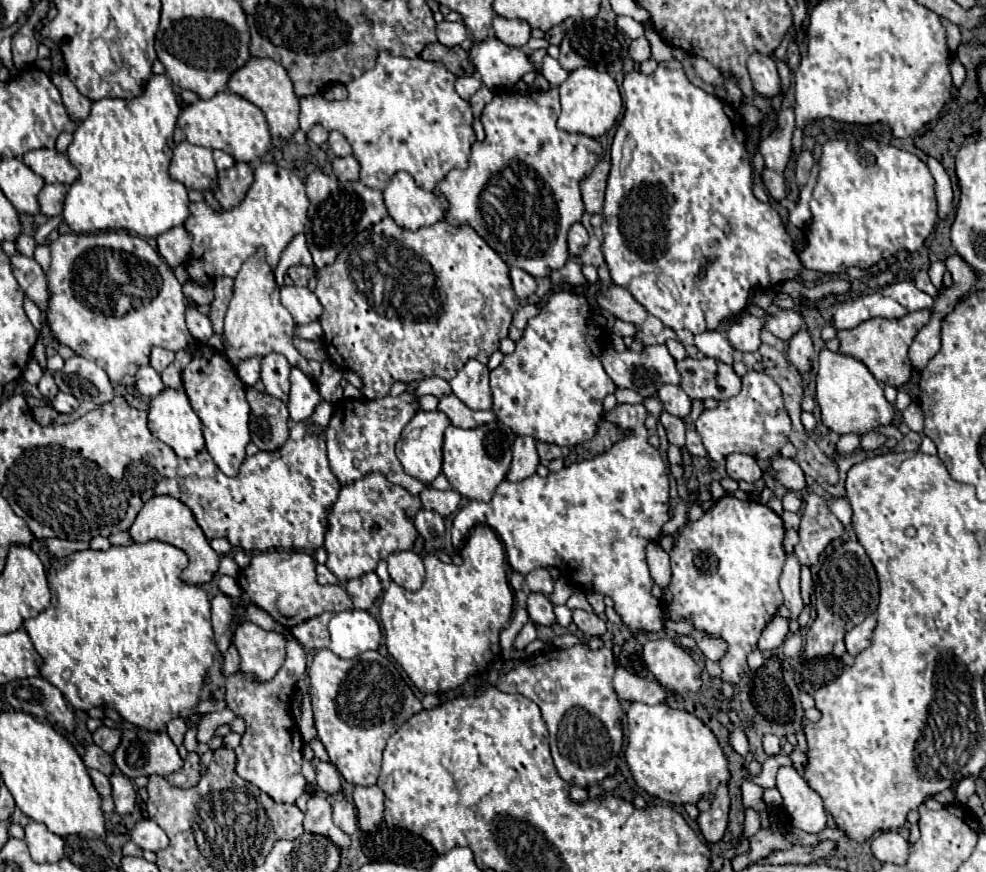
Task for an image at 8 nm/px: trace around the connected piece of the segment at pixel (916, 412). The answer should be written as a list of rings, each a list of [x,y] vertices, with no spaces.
[[[912,403],[902,415],[904,415],[906,425],[908,425],[912,431],[922,433],[922,411],[920,411],[920,407],[918,407],[916,403]]]

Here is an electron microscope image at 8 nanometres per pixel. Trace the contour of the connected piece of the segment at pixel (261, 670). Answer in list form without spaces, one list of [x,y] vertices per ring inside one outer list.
[[[246,621],[246,623],[240,623],[236,627],[234,643],[236,643],[238,653],[240,653],[240,671],[242,673],[252,673],[260,681],[272,679],[278,673],[278,669],[282,667],[282,663],[284,663],[284,657],[286,657],[286,639],[280,633],[264,631],[262,627]]]

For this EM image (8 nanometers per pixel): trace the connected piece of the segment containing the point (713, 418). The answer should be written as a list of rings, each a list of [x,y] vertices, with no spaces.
[[[748,371],[742,377],[742,391],[730,401],[720,401],[716,409],[704,411],[696,419],[694,429],[702,437],[702,443],[712,461],[722,461],[730,453],[746,453],[758,461],[768,461],[788,443],[792,423],[784,409],[782,391],[772,381],[772,377],[766,373]]]

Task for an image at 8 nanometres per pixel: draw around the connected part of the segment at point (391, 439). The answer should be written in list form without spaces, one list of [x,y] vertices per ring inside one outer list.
[[[404,391],[398,397],[386,395],[380,399],[340,399],[334,403],[334,413],[326,429],[326,445],[328,445],[328,459],[332,473],[338,477],[342,485],[352,483],[354,479],[364,477],[370,471],[380,471],[390,483],[402,485],[412,495],[418,495],[426,485],[422,481],[416,481],[408,473],[404,473],[404,467],[400,465],[394,449],[402,435],[402,429],[406,423],[414,417],[414,413],[420,409],[418,397],[410,391]]]

